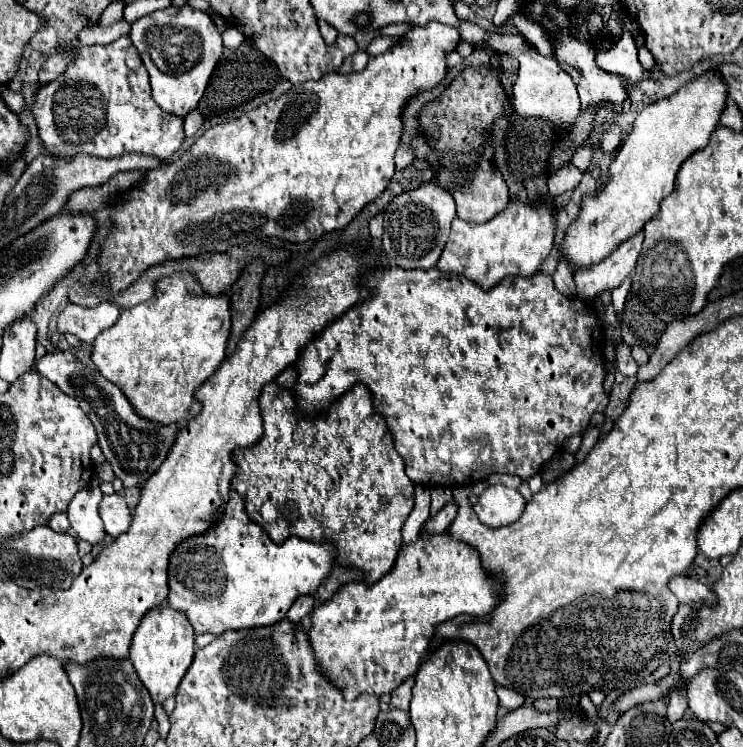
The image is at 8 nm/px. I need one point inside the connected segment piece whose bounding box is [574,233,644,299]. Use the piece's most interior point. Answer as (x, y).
(604, 276)

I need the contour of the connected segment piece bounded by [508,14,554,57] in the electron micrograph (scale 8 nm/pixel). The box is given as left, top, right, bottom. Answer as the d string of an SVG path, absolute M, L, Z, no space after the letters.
M518 14L509 20L508 24L533 44L542 55L554 57L552 44L547 37L547 32L538 23L522 14Z

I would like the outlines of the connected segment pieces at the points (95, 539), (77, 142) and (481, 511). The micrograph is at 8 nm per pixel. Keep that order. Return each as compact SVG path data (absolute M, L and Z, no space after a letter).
M92 481L92 483L88 483L88 487L84 487L80 493L76 493L76 497L72 499L72 503L68 505L68 511L66 511L70 527L76 533L76 537L84 539L92 545L100 543L104 537L102 519L98 515L100 501L102 501L102 491L100 491L98 483Z
M120 37L114 43L94 45L94 47L82 45L78 39L74 39L68 45L60 45L58 51L64 51L70 47L74 47L78 53L76 63L68 67L64 77L50 81L46 85L38 85L30 103L30 111L36 119L38 135L46 151L58 157L74 157L80 153L94 155L94 157L118 157L124 153L140 153L140 155L158 157L162 161L172 157L184 139L182 117L176 117L160 109L152 101L148 73L130 37Z
M492 485L480 493L480 501L474 505L474 513L488 527L512 525L524 511L524 497L510 487Z

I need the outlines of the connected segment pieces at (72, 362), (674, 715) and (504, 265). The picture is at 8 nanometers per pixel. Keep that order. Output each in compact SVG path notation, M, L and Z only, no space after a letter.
M54 351L40 357L34 365L36 373L42 377L48 377L52 383L60 385L64 393L74 397L80 403L80 409L88 415L92 425L98 433L98 445L106 457L106 461L112 465L114 475L124 483L124 487L138 487L152 477L152 473L162 465L166 459L174 437L178 433L178 425L152 425L150 421L144 421L142 417L136 417L132 413L132 407L128 405L128 399L116 385L100 377L94 367L84 365L72 351Z
M676 695L676 697L670 697L668 701L668 721L674 723L678 719L682 719L686 715L686 695Z
M510 201L504 213L498 213L492 221L484 225L468 223L456 217L452 221L448 243L438 261L438 269L442 273L462 275L488 291L498 283L502 283L506 277L532 277L534 273L538 273L540 265L550 255L552 241L554 241L554 211L550 211L548 205L534 209Z

